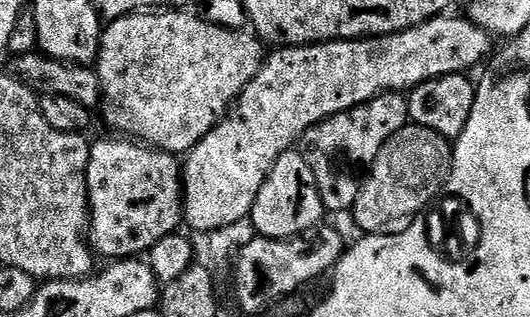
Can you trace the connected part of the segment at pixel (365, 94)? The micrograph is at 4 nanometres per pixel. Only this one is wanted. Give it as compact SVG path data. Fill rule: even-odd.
M450 17L430 19L426 23L409 27L407 31L398 31L395 35L380 35L372 39L356 39L353 41L311 43L304 47L284 47L275 50L275 55L267 54L262 67L256 73L256 77L242 90L241 95L238 96L229 114L223 118L222 122L215 125L185 156L186 163L184 159L184 166L182 167L182 201L184 204L184 219L188 227L190 223L189 230L195 232L223 229L225 226L233 225L241 219L247 218L252 209L252 205L256 201L256 197L260 193L260 185L264 185L264 181L268 177L272 165L276 165L278 158L286 151L291 150L291 148L301 140L302 134L308 129L312 129L317 123L322 123L328 117L338 115L341 111L350 111L354 107L359 107L361 103L367 103L370 99L374 99L377 95L383 93L406 93L415 87L419 87L420 84L429 79L439 79L445 75L470 73L470 70L472 70L482 58L485 60L487 56L491 54L490 42L492 42L492 36L490 32L485 31L483 27L477 27L469 17L462 17L462 19L446 18Z

